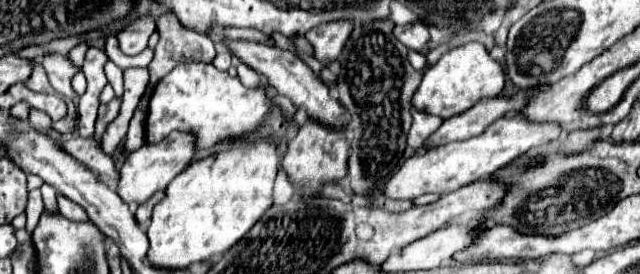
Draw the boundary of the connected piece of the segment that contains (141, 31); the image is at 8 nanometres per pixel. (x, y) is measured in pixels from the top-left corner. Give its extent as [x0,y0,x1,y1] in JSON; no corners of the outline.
[118,17,156,55]

